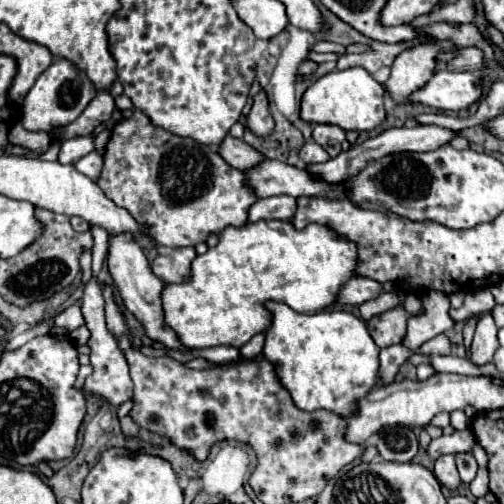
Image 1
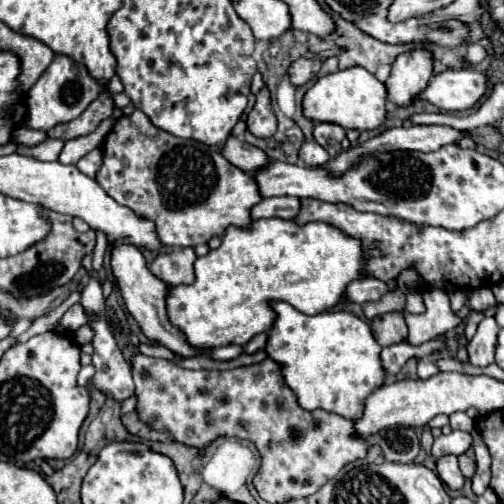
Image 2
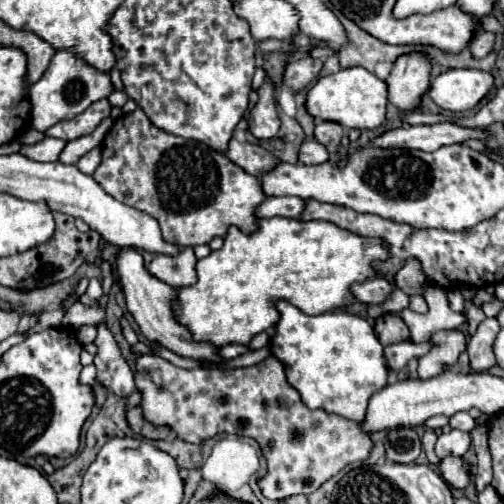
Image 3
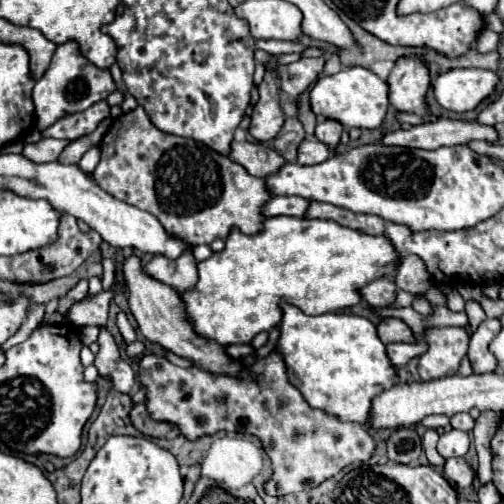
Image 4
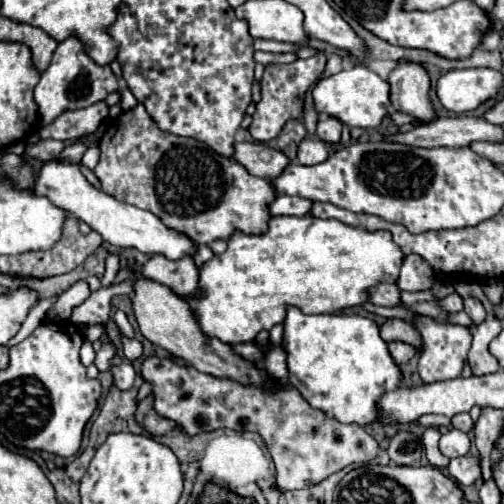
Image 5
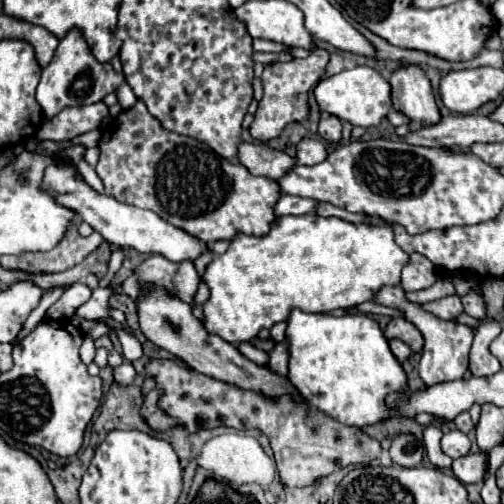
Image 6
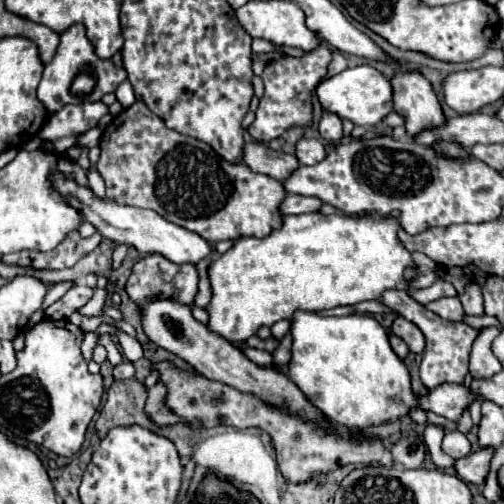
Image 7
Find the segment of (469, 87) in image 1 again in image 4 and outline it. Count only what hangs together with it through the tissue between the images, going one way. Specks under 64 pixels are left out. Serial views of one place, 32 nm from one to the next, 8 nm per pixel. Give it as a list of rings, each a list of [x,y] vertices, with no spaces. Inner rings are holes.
[[[448,70],[434,82],[434,96],[446,110],[468,112],[486,100],[496,90],[498,82],[500,76],[492,70]]]

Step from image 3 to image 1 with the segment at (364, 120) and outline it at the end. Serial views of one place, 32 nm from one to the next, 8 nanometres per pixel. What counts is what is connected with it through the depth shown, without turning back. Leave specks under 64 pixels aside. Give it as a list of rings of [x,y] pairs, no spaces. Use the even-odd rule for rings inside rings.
[[[364,68],[336,70],[318,78],[302,96],[300,116],[310,124],[336,124],[344,130],[372,130],[384,122],[384,86]]]

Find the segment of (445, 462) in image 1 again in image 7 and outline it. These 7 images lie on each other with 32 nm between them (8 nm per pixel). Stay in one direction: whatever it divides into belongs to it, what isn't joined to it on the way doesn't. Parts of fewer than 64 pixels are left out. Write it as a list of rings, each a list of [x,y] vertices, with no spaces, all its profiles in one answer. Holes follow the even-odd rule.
[[[482,448],[474,454],[468,454],[460,460],[456,460],[454,468],[456,468],[458,476],[468,484],[484,484],[488,472],[490,472],[490,462],[492,462],[494,452],[496,452],[496,448]]]

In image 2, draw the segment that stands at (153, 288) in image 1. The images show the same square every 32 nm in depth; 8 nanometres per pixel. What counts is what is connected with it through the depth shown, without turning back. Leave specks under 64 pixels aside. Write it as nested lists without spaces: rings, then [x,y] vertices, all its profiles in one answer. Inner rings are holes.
[[[114,244],[112,250],[112,262],[110,262],[112,274],[116,276],[116,284],[122,292],[122,298],[126,302],[126,310],[134,316],[134,320],[140,324],[144,336],[152,342],[158,342],[172,350],[178,356],[202,356],[208,354],[208,348],[188,348],[184,344],[184,336],[180,336],[180,328],[172,328],[172,322],[168,320],[168,308],[164,304],[164,292],[168,292],[168,284],[158,280],[146,266],[146,260],[140,252],[140,248],[132,244]]]

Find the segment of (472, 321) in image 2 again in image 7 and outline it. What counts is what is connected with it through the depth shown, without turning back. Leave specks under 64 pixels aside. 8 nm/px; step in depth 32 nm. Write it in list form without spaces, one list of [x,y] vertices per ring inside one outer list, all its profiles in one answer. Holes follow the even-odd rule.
[[[470,282],[468,286],[466,286],[466,290],[458,296],[460,298],[460,302],[462,302],[462,306],[464,306],[464,310],[468,312],[468,314],[484,314],[484,302],[482,302],[482,290],[480,290],[480,286],[476,284],[476,282]]]

